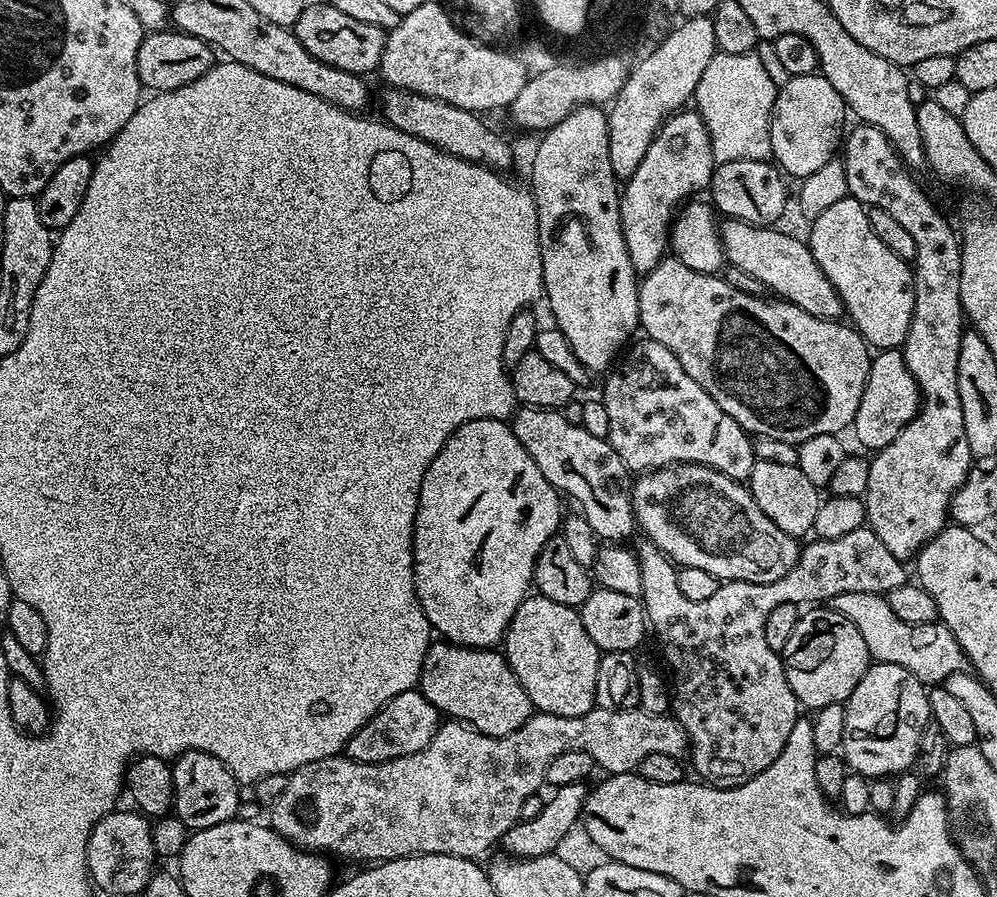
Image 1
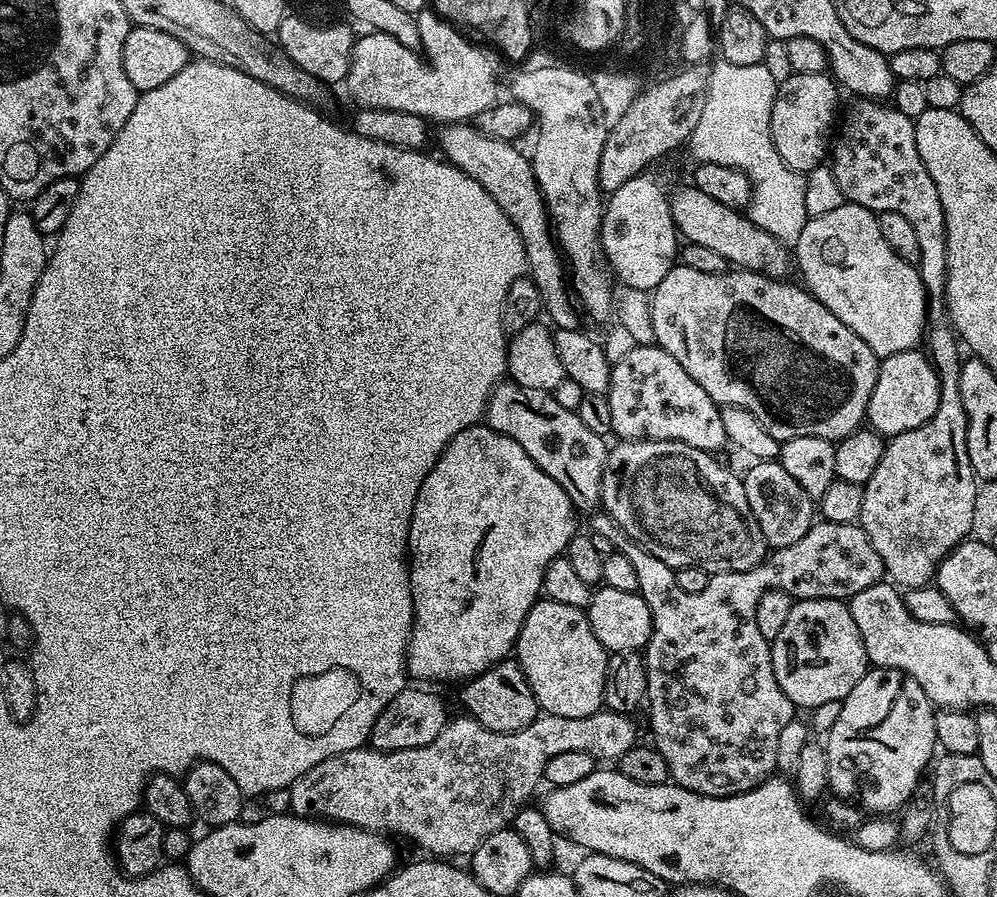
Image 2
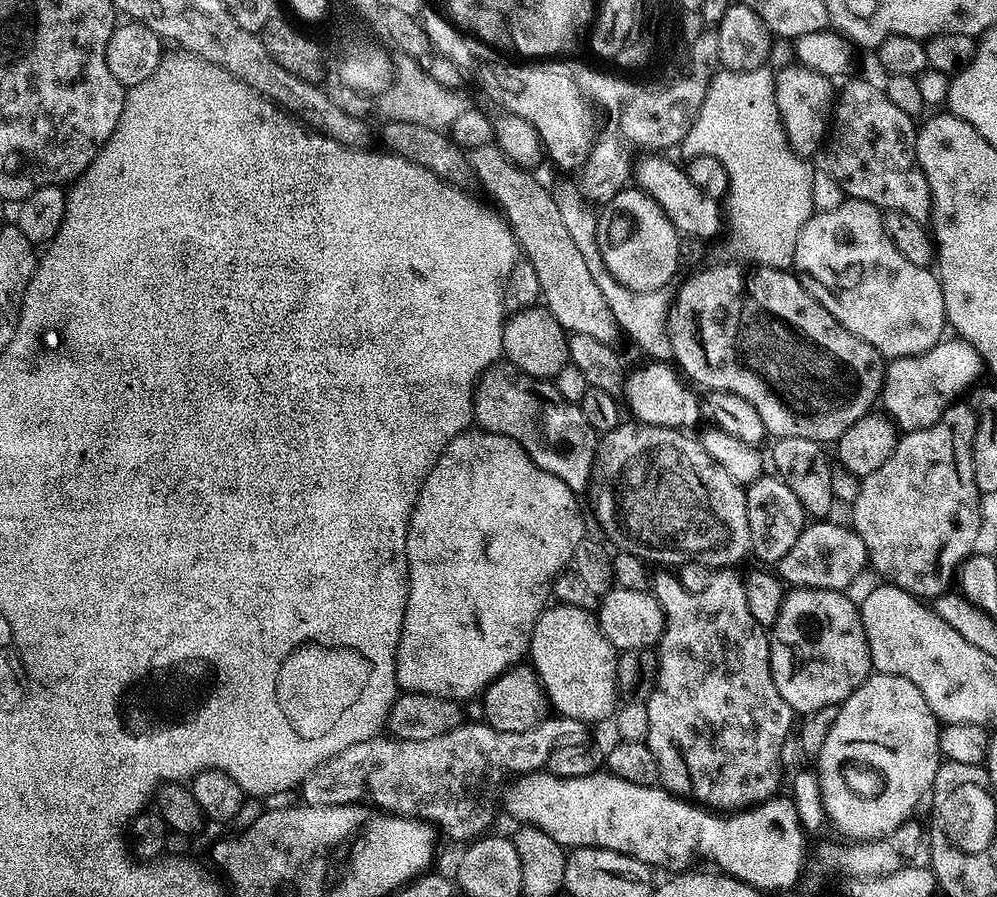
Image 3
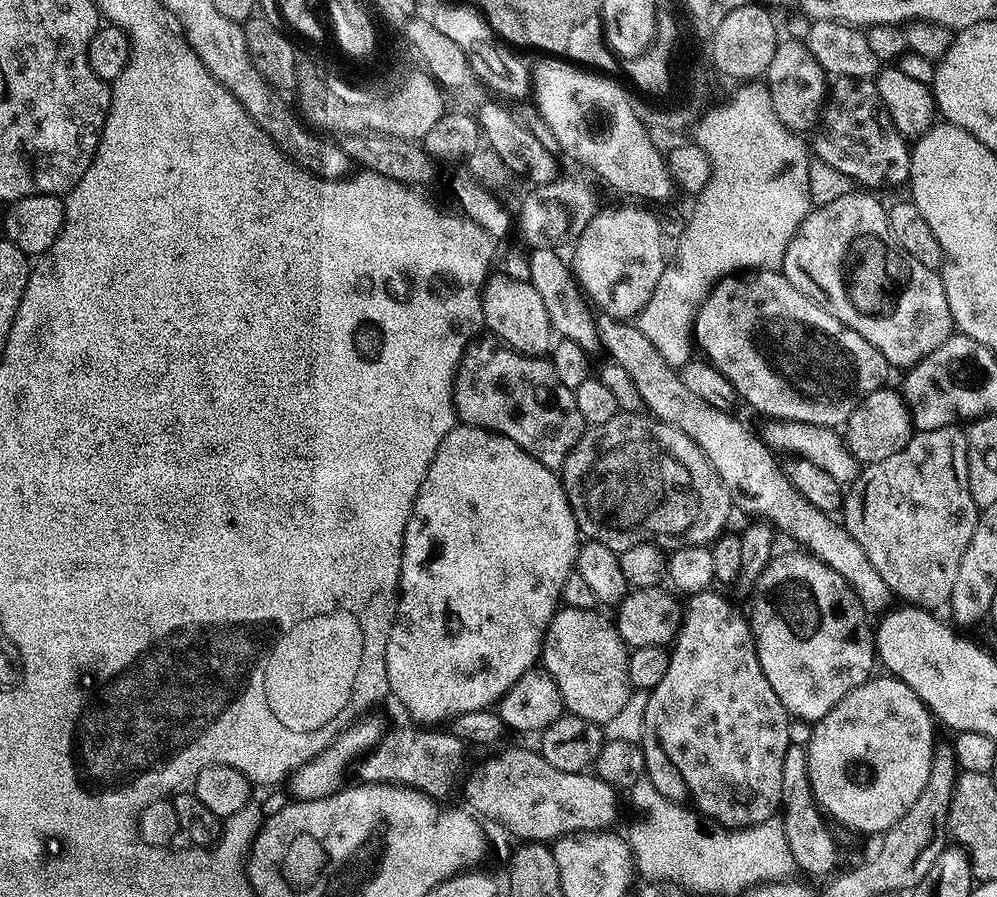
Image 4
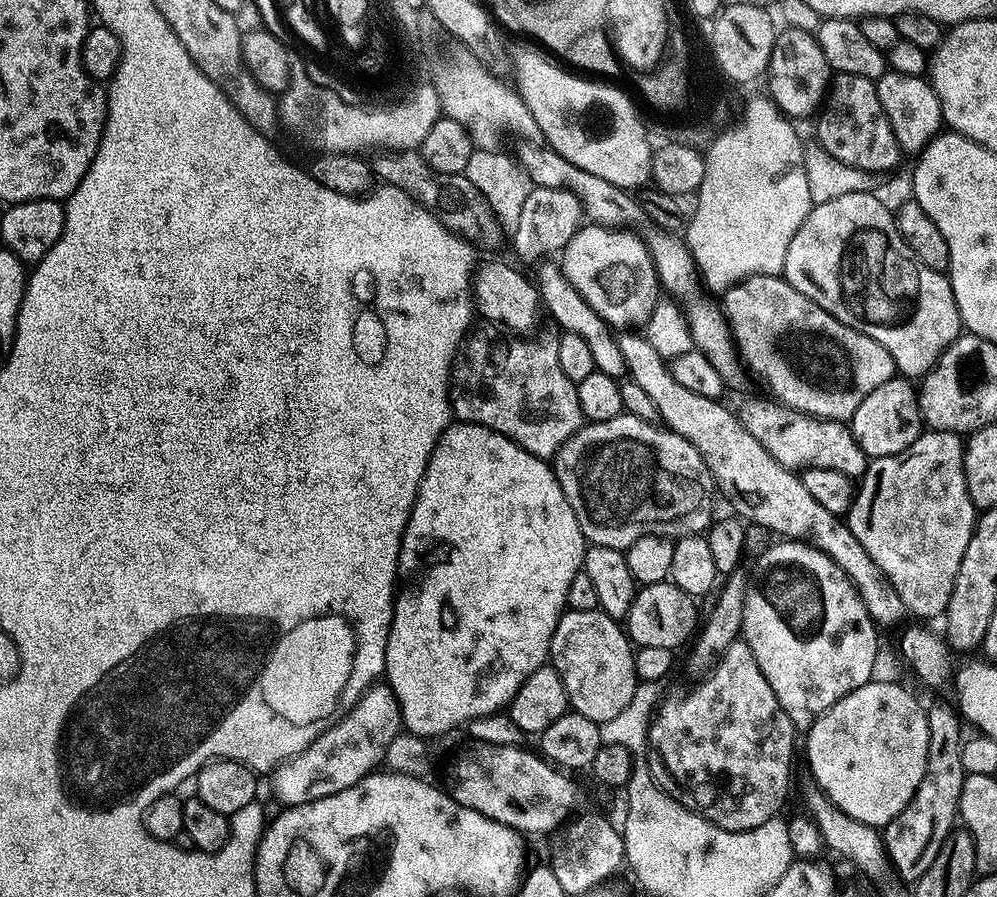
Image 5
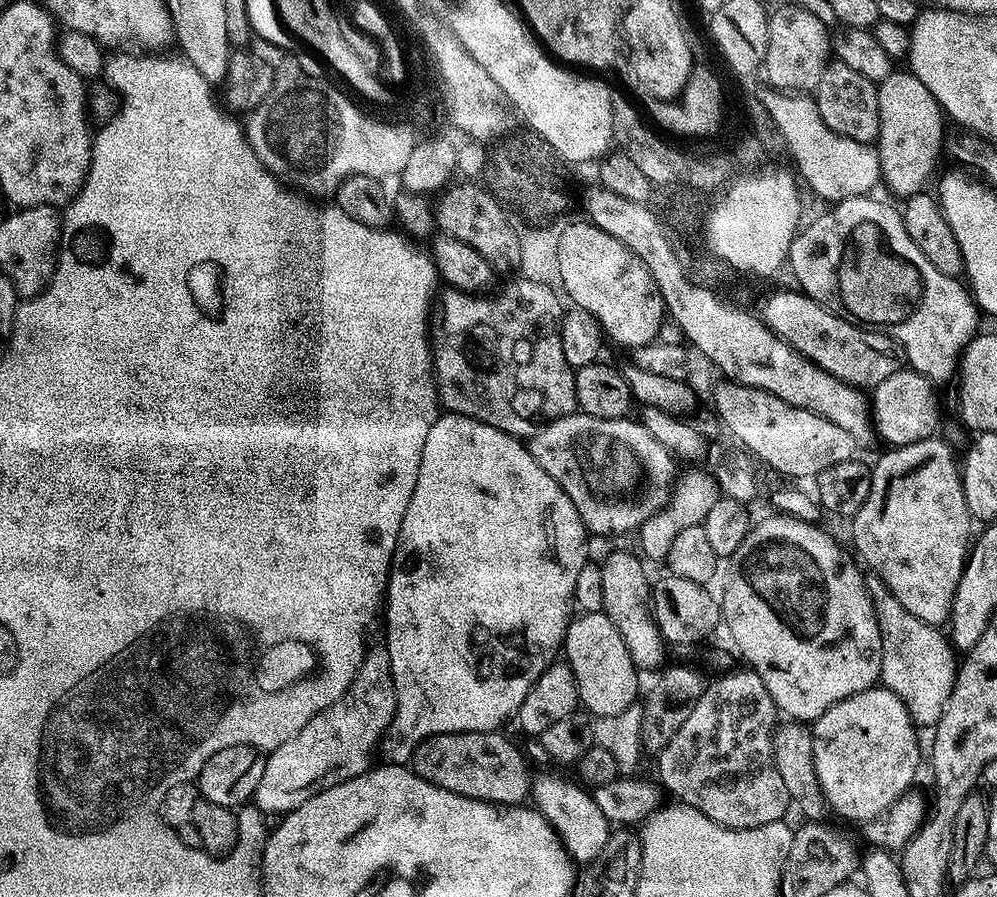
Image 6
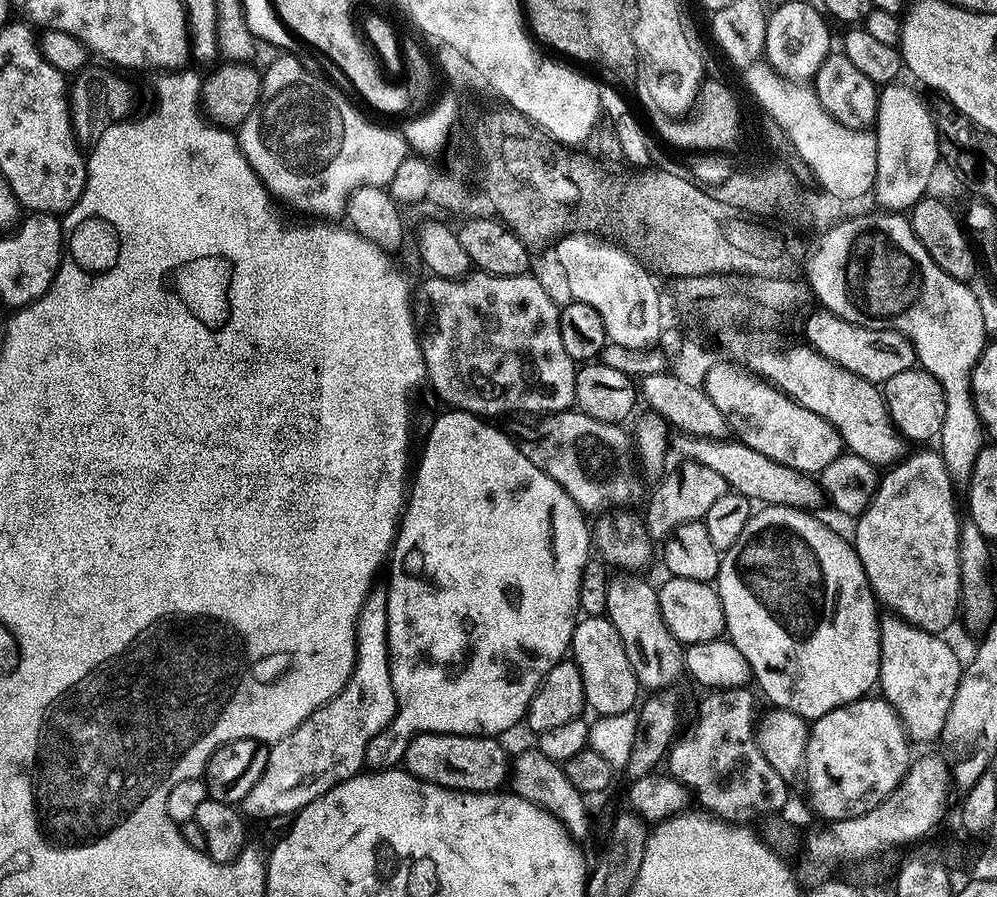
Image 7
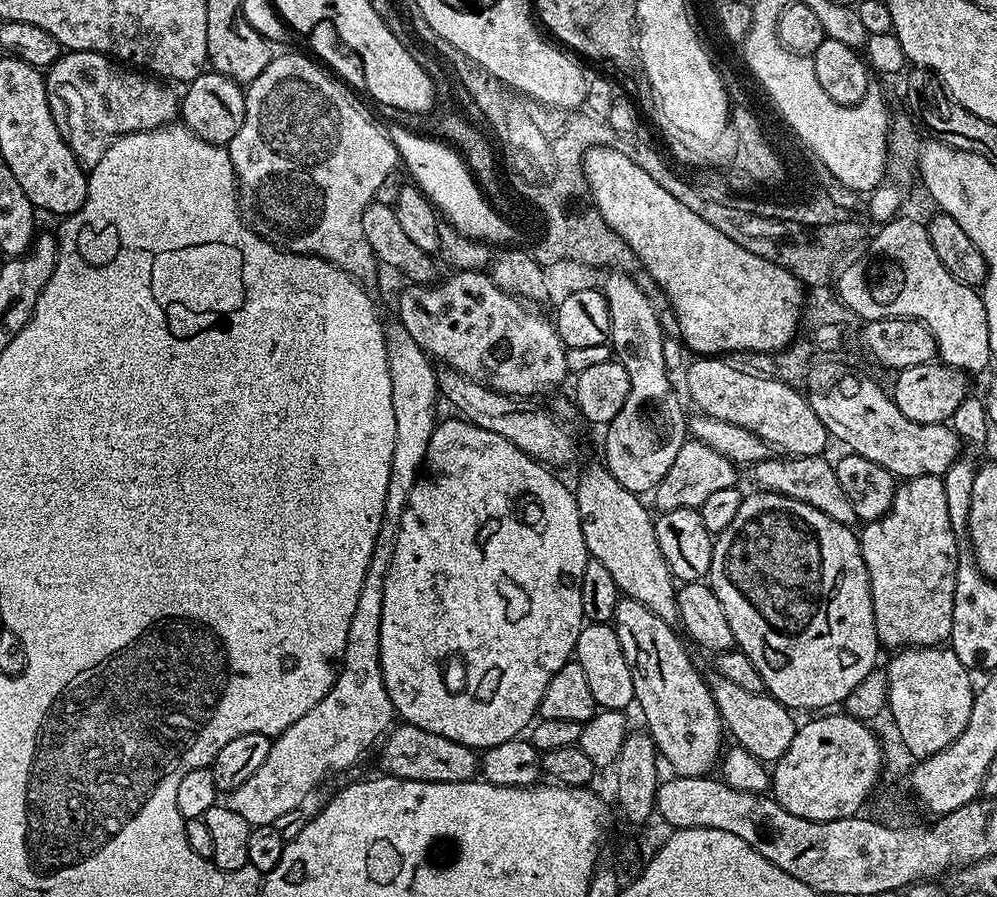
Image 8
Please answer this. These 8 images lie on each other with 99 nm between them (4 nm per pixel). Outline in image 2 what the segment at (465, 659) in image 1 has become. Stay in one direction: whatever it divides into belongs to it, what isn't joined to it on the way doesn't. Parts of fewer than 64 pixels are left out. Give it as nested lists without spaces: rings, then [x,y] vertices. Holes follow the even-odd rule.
[[[515,659],[501,660],[482,674],[472,677],[461,688],[464,688],[460,692],[463,711],[491,732],[517,732],[530,726],[530,722],[537,718],[538,705],[530,690],[530,682],[526,682],[526,674]]]

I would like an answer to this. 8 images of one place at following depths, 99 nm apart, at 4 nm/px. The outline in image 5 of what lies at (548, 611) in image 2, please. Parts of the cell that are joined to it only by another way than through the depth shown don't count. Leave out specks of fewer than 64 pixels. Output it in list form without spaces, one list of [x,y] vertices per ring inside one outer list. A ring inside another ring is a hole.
[[[599,610],[565,611],[554,630],[550,660],[560,671],[571,711],[590,718],[596,724],[610,722],[610,718],[615,718],[630,703],[630,698],[634,698],[634,690],[638,683],[634,645],[628,639],[627,631],[605,612]]]

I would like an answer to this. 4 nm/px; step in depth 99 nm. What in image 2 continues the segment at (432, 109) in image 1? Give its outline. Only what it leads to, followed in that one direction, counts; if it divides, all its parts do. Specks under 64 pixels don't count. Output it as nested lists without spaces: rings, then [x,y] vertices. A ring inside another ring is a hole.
[[[468,122],[440,124],[438,130],[440,133],[437,136],[435,133],[434,140],[440,143],[440,148],[444,151],[441,152],[443,159],[455,164],[470,178],[474,178],[474,182],[478,182],[478,186],[482,186],[482,190],[486,190],[486,194],[490,194],[494,202],[498,202],[506,218],[510,218],[510,222],[518,230],[522,246],[526,250],[527,275],[537,286],[543,311],[549,316],[547,319],[556,328],[577,327],[578,308],[570,295],[566,264],[554,239],[548,207],[544,205],[540,187],[534,178],[531,159],[525,153],[523,156],[513,141],[490,138],[490,134],[482,134]]]

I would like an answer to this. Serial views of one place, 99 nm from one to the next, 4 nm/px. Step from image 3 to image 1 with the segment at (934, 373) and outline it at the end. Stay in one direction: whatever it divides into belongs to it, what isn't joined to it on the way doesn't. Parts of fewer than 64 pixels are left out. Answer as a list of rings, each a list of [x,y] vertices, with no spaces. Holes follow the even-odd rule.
[[[886,348],[872,356],[870,374],[866,378],[866,390],[862,390],[862,402],[858,402],[858,410],[854,421],[856,440],[864,448],[879,450],[886,447],[894,438],[898,438],[901,430],[916,417],[921,402],[920,387],[914,382],[914,374],[904,361],[904,353],[900,348]]]

